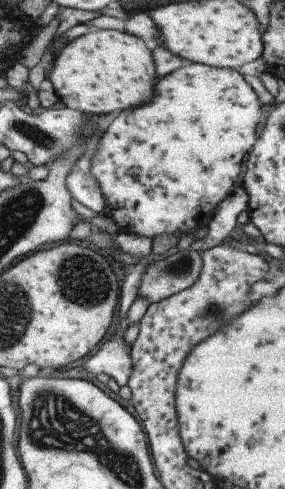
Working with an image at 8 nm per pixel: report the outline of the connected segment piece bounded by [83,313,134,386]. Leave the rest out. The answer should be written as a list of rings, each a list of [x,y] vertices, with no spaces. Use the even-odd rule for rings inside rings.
[[[128,313],[118,323],[116,333],[105,341],[100,349],[83,364],[87,372],[107,374],[120,386],[125,386],[130,381],[134,371],[132,359],[132,345],[127,344],[125,332],[130,320]]]

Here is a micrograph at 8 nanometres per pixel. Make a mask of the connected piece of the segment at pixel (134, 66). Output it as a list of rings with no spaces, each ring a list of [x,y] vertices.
[[[99,29],[69,41],[56,56],[49,75],[53,89],[69,108],[86,115],[131,111],[158,94],[158,66],[147,43],[125,31]]]

